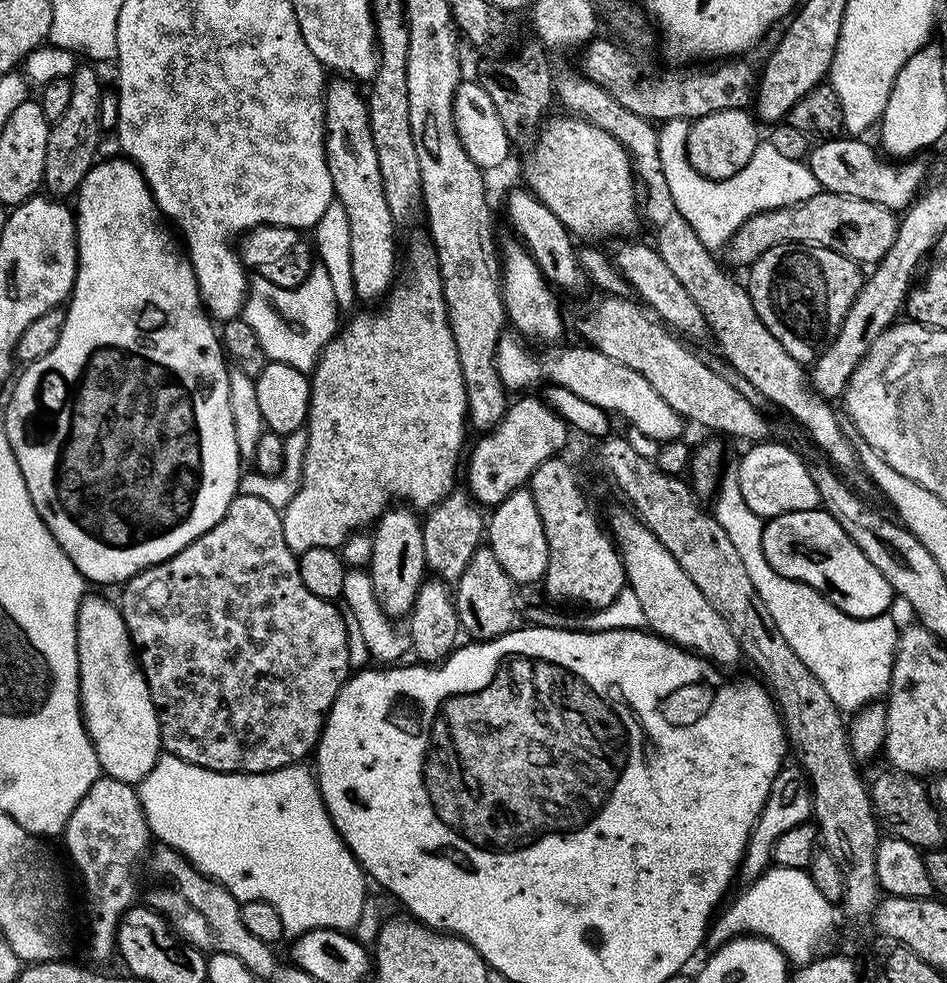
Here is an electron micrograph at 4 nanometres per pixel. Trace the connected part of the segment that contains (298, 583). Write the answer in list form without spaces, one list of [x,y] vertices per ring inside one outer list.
[[[238,494],[230,502],[226,514],[213,528],[203,532],[199,538],[187,544],[182,550],[178,550],[178,554],[166,558],[160,564],[143,568],[137,576],[130,577],[123,585],[123,588],[124,593],[121,594],[120,600],[118,599],[118,607],[128,627],[128,633],[132,635],[134,655],[140,661],[140,667],[144,669],[144,677],[160,719],[160,747],[167,755],[169,752],[170,755],[177,756],[182,763],[192,764],[193,769],[205,768],[215,772],[273,772],[279,768],[287,768],[289,764],[300,764],[303,761],[303,756],[311,757],[313,755],[316,743],[320,741],[320,732],[324,729],[325,722],[328,721],[328,711],[334,706],[341,686],[348,683],[350,669],[348,666],[348,651],[346,650],[346,626],[344,625],[344,612],[340,608],[339,610],[336,609],[337,605],[333,601],[318,598],[318,594],[310,594],[310,590],[306,590],[306,585],[302,583],[302,574],[298,574],[297,553],[292,552],[290,546],[286,546],[286,534],[282,534],[282,512],[280,510],[270,506],[262,498]]]

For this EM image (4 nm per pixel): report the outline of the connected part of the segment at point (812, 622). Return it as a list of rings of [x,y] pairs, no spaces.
[[[728,470],[723,473],[720,486],[713,499],[712,513],[722,530],[729,535],[734,550],[738,551],[741,561],[749,574],[750,582],[754,590],[766,605],[774,624],[778,626],[786,642],[790,643],[798,658],[806,663],[808,669],[814,674],[823,688],[830,695],[831,701],[841,711],[857,711],[872,701],[881,699],[888,691],[890,674],[893,670],[893,658],[896,656],[897,642],[899,640],[900,628],[896,626],[891,613],[876,615],[870,619],[852,618],[844,611],[839,611],[836,606],[829,602],[820,592],[814,591],[812,587],[806,586],[794,579],[788,579],[778,574],[769,562],[766,561],[765,551],[762,550],[762,534],[764,533],[763,519],[754,514],[747,506],[742,496],[741,484],[738,482],[735,471]]]

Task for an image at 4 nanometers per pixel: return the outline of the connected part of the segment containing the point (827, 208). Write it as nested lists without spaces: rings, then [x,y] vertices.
[[[821,190],[814,194],[814,198],[751,216],[728,241],[726,253],[730,263],[751,266],[766,254],[766,250],[779,244],[809,244],[834,250],[848,260],[856,261],[857,265],[874,266],[890,246],[894,246],[897,227],[897,213],[886,206],[878,206],[878,202]]]

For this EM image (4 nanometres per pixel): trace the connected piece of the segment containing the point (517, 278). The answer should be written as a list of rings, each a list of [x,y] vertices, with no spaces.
[[[513,242],[513,244],[508,244],[505,246],[505,248],[503,245],[503,248],[502,248],[502,291],[504,294],[504,314],[505,314],[507,323],[511,325],[511,327],[513,324],[513,326],[517,328],[517,329],[516,328],[513,328],[513,329],[515,329],[515,331],[519,333],[521,337],[527,338],[529,341],[531,341],[530,339],[552,340],[548,342],[559,341],[556,339],[558,339],[559,336],[562,335],[564,332],[564,320],[562,317],[560,317],[560,304],[558,301],[556,301],[556,296],[555,296],[555,294],[557,295],[557,293],[554,291],[553,285],[549,283],[549,281],[544,279],[544,275],[543,273],[540,272],[538,265],[535,264],[534,258],[530,255],[530,253],[528,253],[527,249],[519,242]]]

